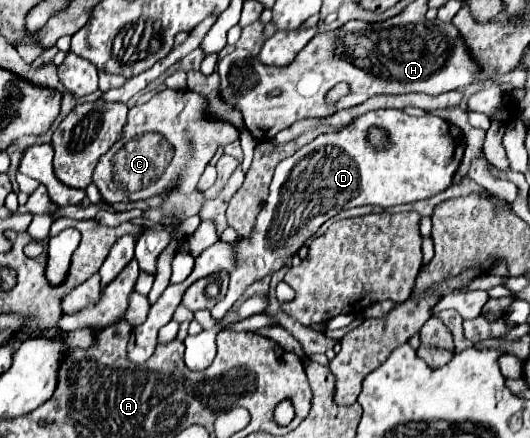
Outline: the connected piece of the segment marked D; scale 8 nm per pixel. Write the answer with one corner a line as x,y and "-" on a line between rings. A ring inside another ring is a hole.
379,109
369,111
355,119
349,127
339,133
327,133
301,147
295,155
283,159
273,175
271,193
267,203
257,215
255,229
249,239
241,239
235,247
229,247
223,241
217,241
205,249
197,259
191,275
179,283
169,285
157,303
151,305
147,321
133,329
129,339
129,359
133,363
145,363
157,345
157,333
173,317
173,311
181,303
181,297
189,285
197,279
207,277
215,271
229,271
229,289
221,301
211,310
215,319
223,318
243,291
253,283
263,279
269,273
275,273
293,257
307,239
311,239
317,229
337,215
341,209
351,209
359,205
379,205
393,207
403,203
413,203
429,199
451,185
455,171
461,165
465,151
463,133
435,115
411,117
401,109
-
371,127
383,129
387,133
385,147
377,149
367,141

